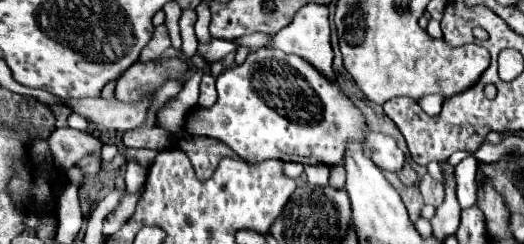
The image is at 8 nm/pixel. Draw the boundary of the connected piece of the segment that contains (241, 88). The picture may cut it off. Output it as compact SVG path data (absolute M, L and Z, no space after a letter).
M260 47L248 53L242 65L226 69L216 79L216 91L216 105L210 109L194 107L186 131L226 143L248 163L280 159L332 167L344 163L350 143L364 145L366 141L364 113L304 57Z

